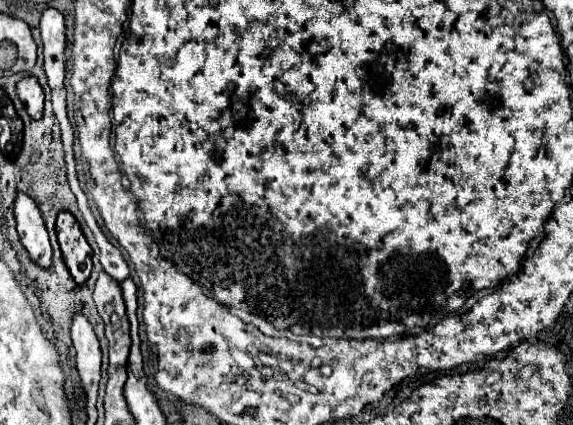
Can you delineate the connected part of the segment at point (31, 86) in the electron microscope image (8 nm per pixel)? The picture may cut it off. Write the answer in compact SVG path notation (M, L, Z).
M23 77L17 83L17 95L23 101L27 113L33 119L39 119L43 113L43 89L41 89L37 77Z

